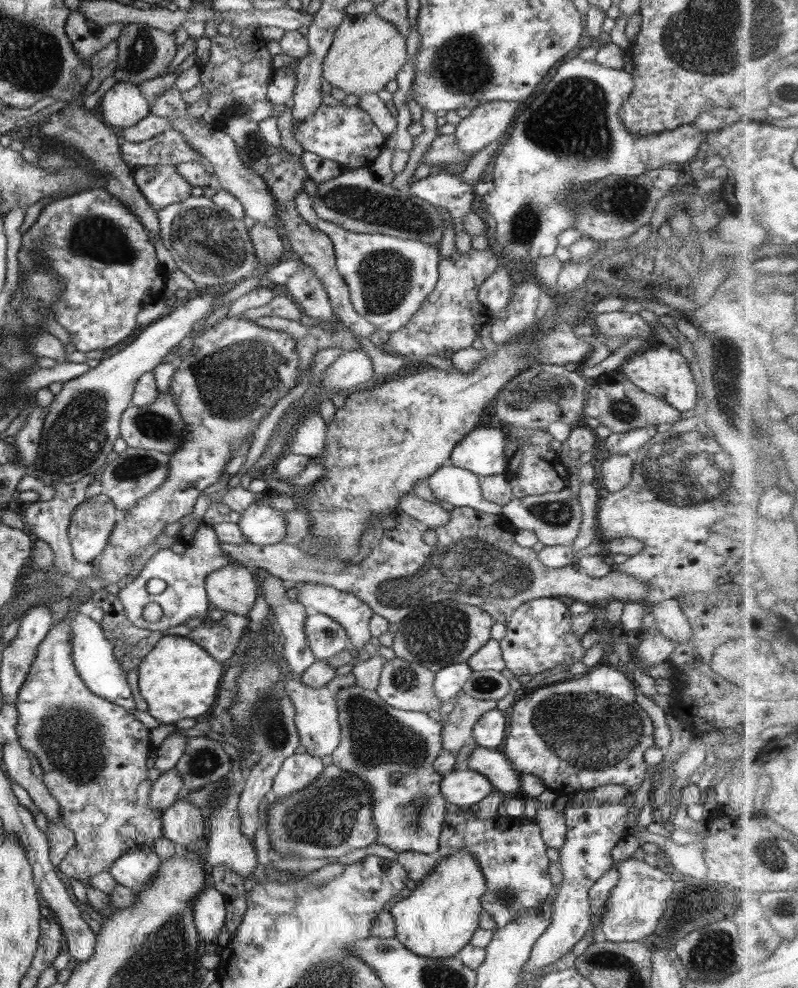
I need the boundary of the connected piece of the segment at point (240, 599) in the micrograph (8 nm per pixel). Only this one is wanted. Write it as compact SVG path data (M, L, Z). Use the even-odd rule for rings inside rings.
M228 564L206 576L209 604L226 613L248 616L258 598L258 589L253 570L240 564Z

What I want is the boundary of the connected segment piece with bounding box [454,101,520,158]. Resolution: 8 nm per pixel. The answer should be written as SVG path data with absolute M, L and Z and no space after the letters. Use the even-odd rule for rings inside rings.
M501 101L474 108L470 116L462 118L456 125L454 136L457 148L464 155L474 157L504 135L518 108L520 103Z

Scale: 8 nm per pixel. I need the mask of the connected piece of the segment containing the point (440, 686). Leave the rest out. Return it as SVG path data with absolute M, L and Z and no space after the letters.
M467 662L451 664L436 671L433 682L436 698L442 704L448 702L450 698L454 698L462 691L464 683L468 680L472 671Z

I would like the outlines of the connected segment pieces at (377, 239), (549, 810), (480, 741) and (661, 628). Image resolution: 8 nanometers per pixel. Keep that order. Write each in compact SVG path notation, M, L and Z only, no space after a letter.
M304 190L296 193L296 210L304 218L306 224L310 224L312 228L324 232L324 234L332 239L336 257L336 268L342 275L344 282L349 286L350 301L358 314L367 317L368 321L377 330L384 330L384 332L388 333L396 332L404 327L406 323L410 322L410 317L420 309L420 306L422 306L436 286L441 259L440 250L438 249L439 243L430 244L416 239L402 239L402 237L390 235L350 232L338 226L338 224L322 220L314 212L312 198Z
M537 803L537 813L534 818L540 826L541 836L546 846L557 848L564 845L567 826L565 825L565 815L558 812L554 805L542 805Z
M498 709L482 714L472 727L472 739L478 746L495 749L506 738L506 716Z
M677 598L648 605L648 608L655 620L653 628L665 638L672 640L675 644L684 644L692 638L692 628Z

